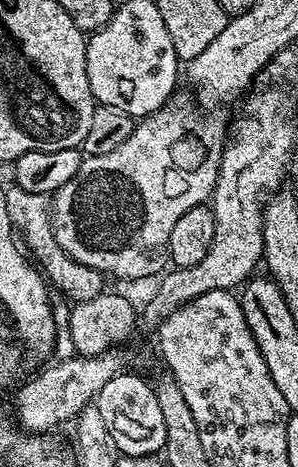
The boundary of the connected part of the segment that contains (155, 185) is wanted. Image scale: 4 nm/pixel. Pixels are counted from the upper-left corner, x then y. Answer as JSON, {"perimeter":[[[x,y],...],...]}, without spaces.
{"perimeter":[[[164,106],[158,112],[152,112],[151,115],[142,117],[132,127],[127,140],[121,142],[121,146],[117,146],[115,150],[109,150],[109,154],[97,154],[96,156],[84,158],[77,172],[73,174],[73,178],[69,178],[69,182],[65,182],[63,186],[58,188],[53,193],[53,199],[50,201],[49,212],[53,217],[55,237],[61,246],[61,250],[65,250],[65,254],[69,254],[77,262],[81,262],[98,272],[106,273],[108,277],[116,276],[119,280],[132,282],[142,276],[158,273],[163,260],[165,264],[169,234],[173,234],[173,222],[177,222],[177,218],[181,218],[181,214],[185,210],[197,204],[207,204],[211,198],[211,191],[215,188],[215,178],[219,173],[219,168],[211,168],[211,164],[207,164],[207,168],[199,168],[199,172],[195,172],[195,168],[191,168],[191,172],[187,172],[187,168],[175,168],[175,164],[171,164],[171,152],[167,152],[167,140],[171,140],[171,134],[175,128],[173,127],[173,122],[171,122],[169,109],[170,107]]]}

